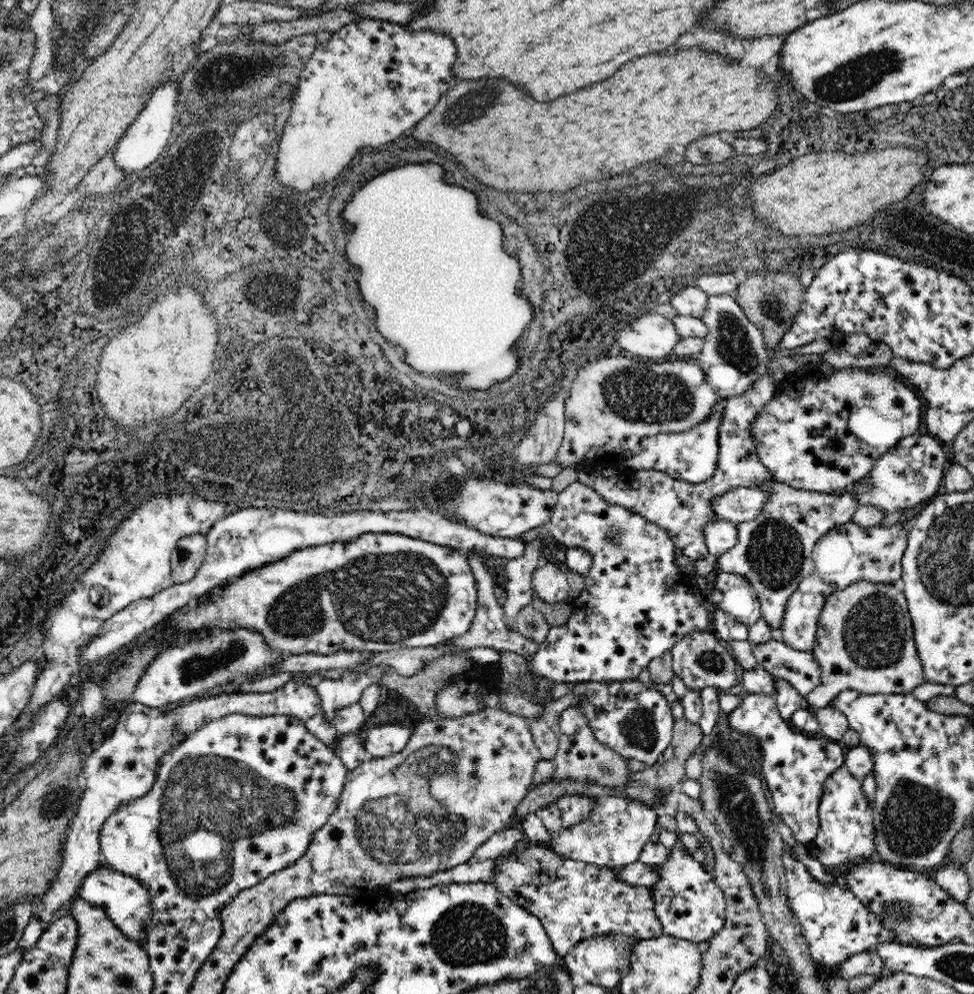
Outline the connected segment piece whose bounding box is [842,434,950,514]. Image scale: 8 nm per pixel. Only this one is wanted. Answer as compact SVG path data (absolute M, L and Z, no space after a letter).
M912 434L896 444L888 454L880 456L876 468L872 468L866 478L850 484L842 494L852 494L858 500L858 508L874 506L884 514L894 514L898 510L908 512L922 502L930 502L930 498L938 494L948 466L944 444L938 438L930 434Z

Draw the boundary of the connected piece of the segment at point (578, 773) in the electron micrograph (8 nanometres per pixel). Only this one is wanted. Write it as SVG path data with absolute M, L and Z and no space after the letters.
M564 708L560 714L560 752L554 760L540 758L534 774L534 782L530 788L542 784L544 780L558 780L558 778L570 778L570 780L590 780L598 782L602 786L622 786L628 782L628 770L624 766L624 760L614 754L612 750L600 746L596 742L592 728L586 722L586 716L580 708Z

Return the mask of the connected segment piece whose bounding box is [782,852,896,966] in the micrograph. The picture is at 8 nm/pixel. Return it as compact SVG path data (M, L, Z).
M786 852L782 856L784 870L786 870L786 892L788 892L788 904L794 914L794 918L802 926L802 934L810 946L810 958L812 962L824 964L824 966L836 966L844 962L850 954L856 952L874 952L880 942L896 942L896 934L892 930L886 930L876 918L872 910L868 910L864 904L860 904L852 892L840 890L840 884L832 886L832 890L822 888L814 878L806 872L806 866L800 860L790 858Z

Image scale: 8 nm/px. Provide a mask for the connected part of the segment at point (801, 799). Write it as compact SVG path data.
M742 694L736 710L728 714L730 728L748 736L746 742L756 744L760 754L760 774L768 784L772 804L780 818L792 828L798 844L810 844L820 832L820 796L824 790L824 780L846 764L846 748L840 742L826 738L806 738L802 732L794 730L782 716L776 704L776 696L768 694Z

